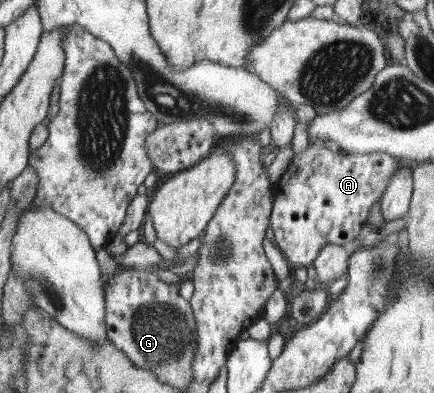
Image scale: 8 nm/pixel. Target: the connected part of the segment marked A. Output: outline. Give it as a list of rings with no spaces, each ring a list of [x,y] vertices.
[[[312,142],[308,151],[293,156],[288,172],[274,187],[271,215],[274,244],[291,267],[310,266],[326,245],[348,246],[367,222],[370,206],[380,200],[398,159],[384,153],[354,155],[342,148],[332,152]]]

